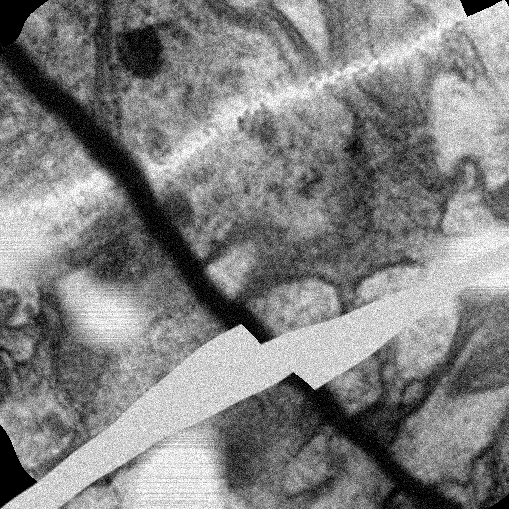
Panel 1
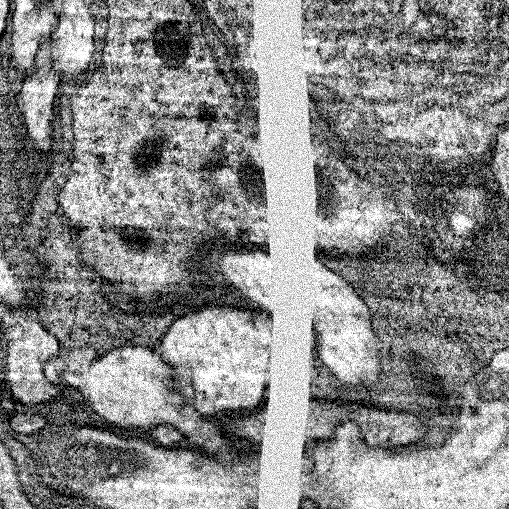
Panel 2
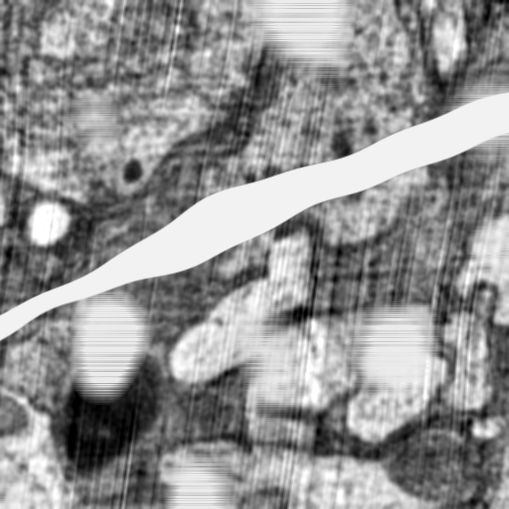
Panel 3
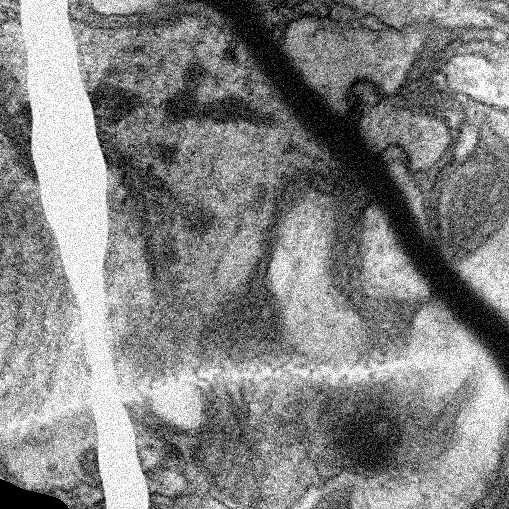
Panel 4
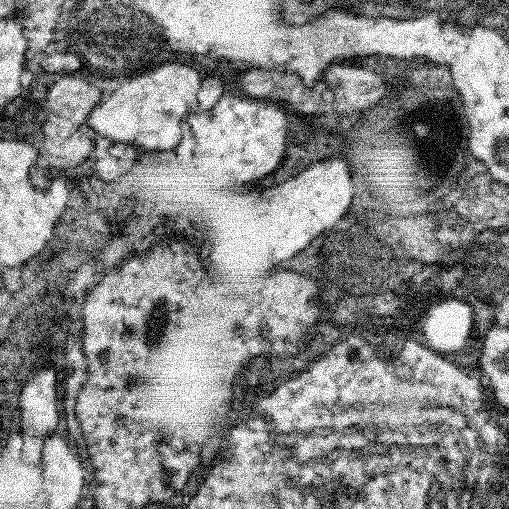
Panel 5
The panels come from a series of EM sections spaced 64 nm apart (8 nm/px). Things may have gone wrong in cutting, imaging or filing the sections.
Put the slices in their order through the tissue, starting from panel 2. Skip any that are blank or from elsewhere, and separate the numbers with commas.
2, 1, 4, 5, 3

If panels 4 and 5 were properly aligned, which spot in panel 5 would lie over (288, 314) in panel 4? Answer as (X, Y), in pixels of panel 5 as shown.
(323, 224)

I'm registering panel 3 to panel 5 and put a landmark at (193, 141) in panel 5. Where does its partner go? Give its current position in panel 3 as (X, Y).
(343, 362)

